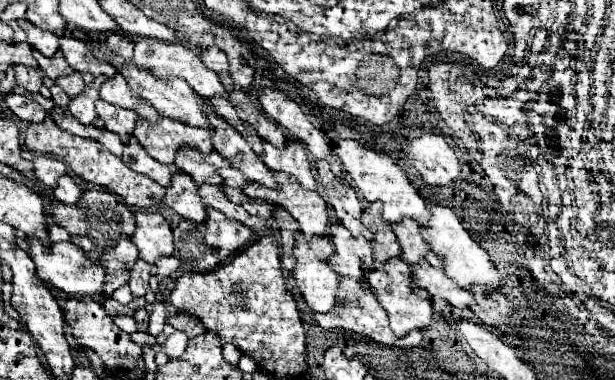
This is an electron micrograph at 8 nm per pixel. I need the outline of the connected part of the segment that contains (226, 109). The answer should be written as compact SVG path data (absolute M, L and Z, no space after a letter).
M211 98L211 100L213 100L213 104L215 104L215 110L217 110L229 124L233 124L233 128L237 128L241 134L245 134L245 122L239 120L233 104L231 104L227 98Z

